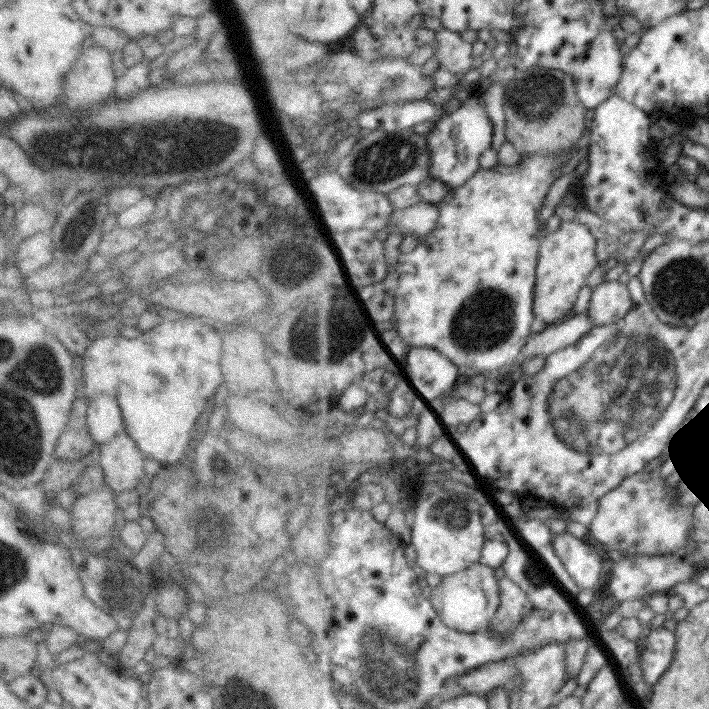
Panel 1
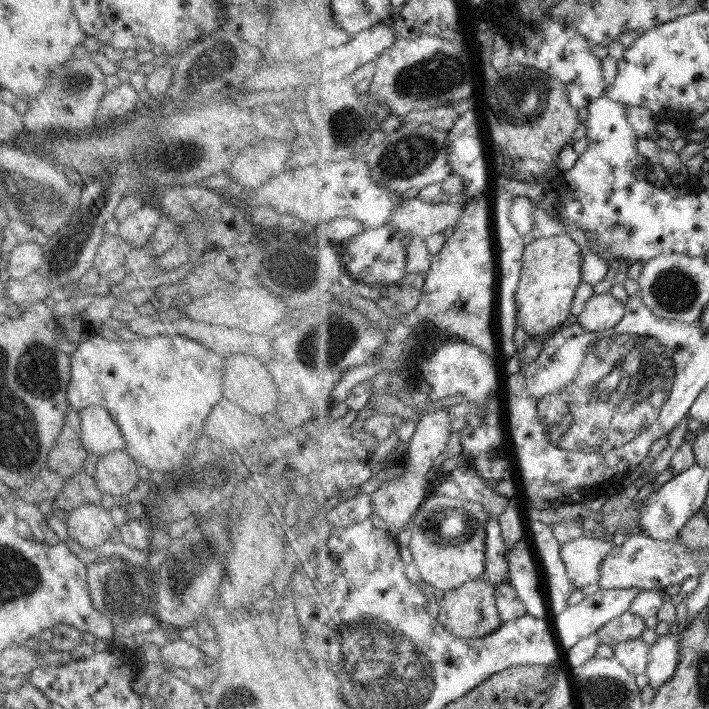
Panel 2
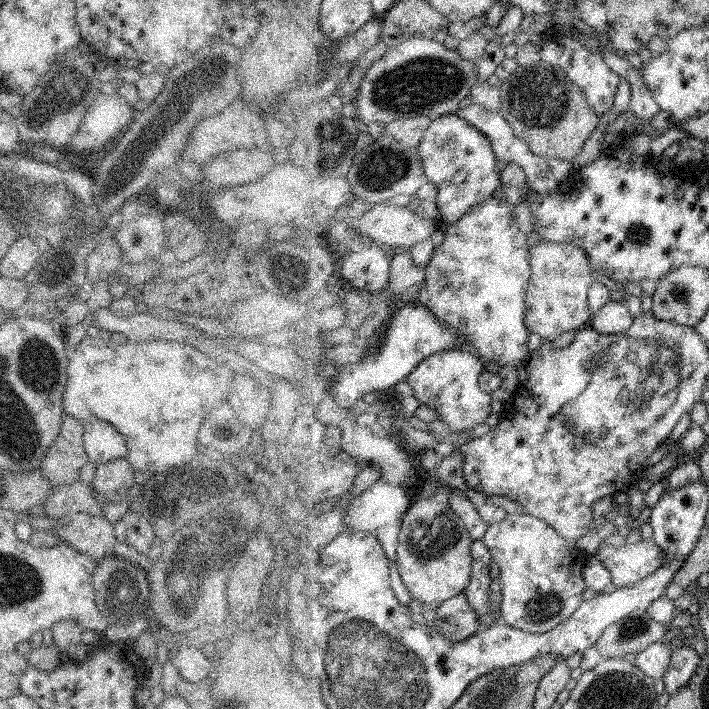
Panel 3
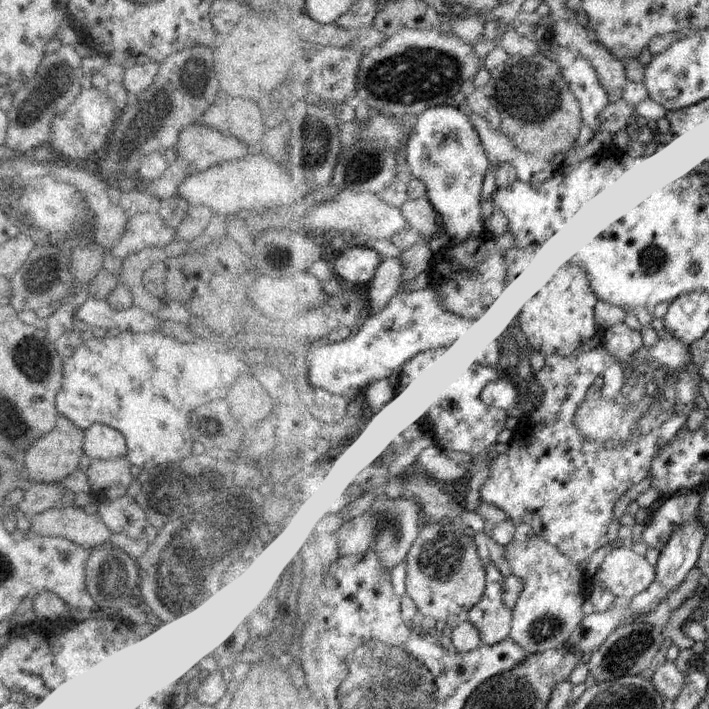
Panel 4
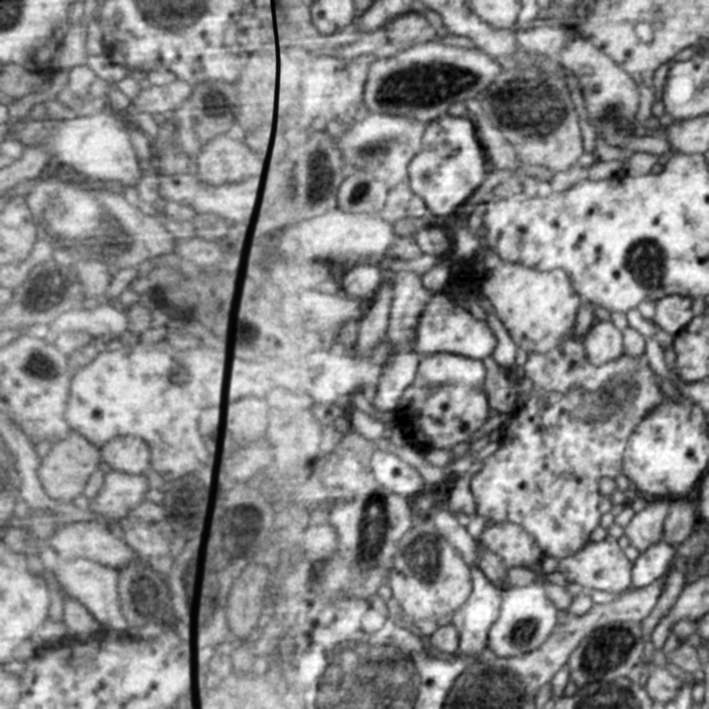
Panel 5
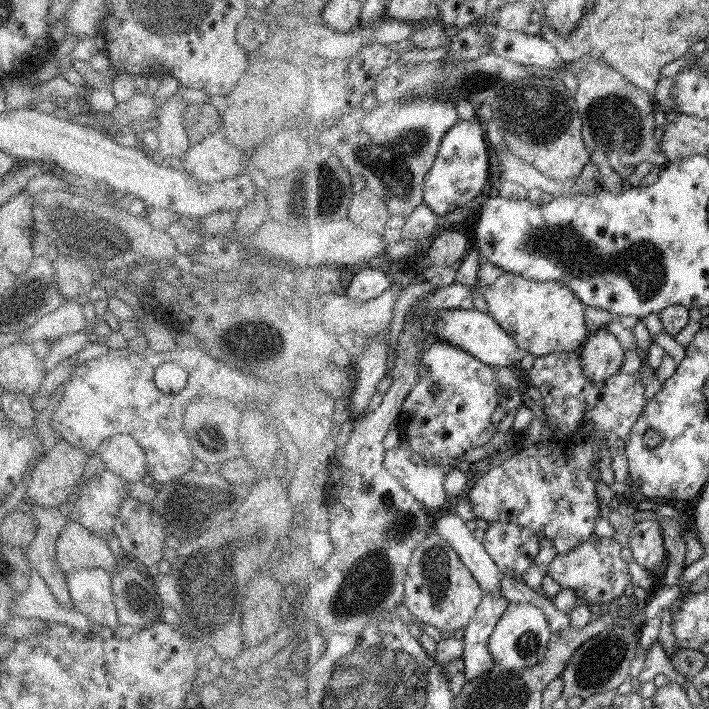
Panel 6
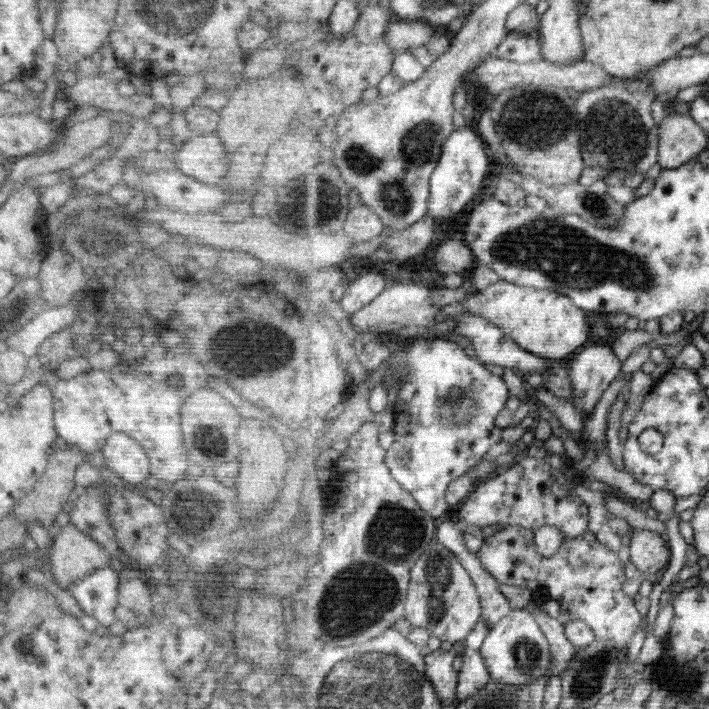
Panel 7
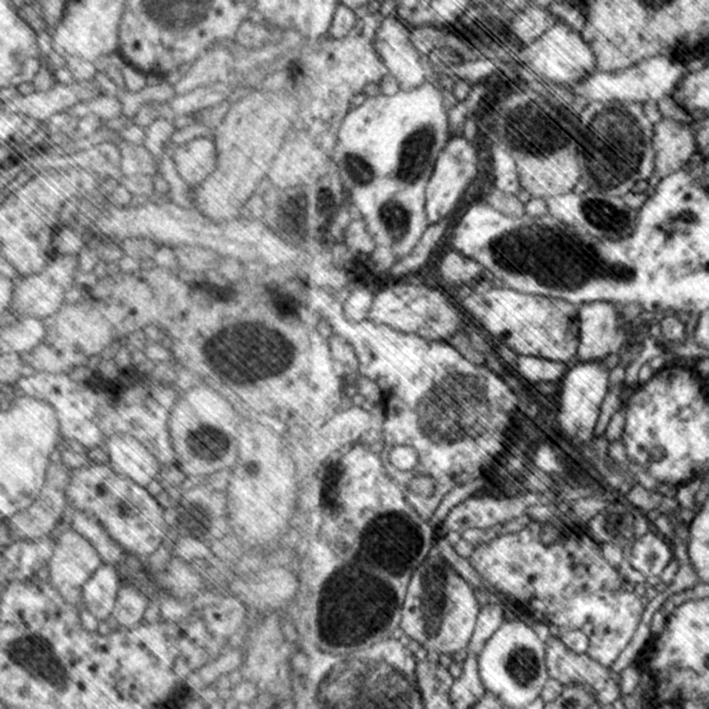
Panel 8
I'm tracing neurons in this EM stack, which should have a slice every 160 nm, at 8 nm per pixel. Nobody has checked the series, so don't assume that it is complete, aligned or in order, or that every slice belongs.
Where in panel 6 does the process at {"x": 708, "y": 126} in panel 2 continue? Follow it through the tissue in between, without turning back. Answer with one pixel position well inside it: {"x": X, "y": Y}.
{"x": 687, "y": 137}

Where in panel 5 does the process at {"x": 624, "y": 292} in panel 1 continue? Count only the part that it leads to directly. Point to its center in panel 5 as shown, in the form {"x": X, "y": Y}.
{"x": 604, "y": 343}

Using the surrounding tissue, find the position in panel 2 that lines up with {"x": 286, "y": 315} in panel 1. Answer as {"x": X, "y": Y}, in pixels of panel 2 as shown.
{"x": 282, "y": 320}

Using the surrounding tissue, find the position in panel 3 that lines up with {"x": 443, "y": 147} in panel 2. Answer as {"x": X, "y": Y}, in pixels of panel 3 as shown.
{"x": 424, "y": 151}

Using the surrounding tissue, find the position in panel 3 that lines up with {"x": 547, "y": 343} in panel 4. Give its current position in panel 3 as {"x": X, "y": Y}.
{"x": 538, "y": 333}

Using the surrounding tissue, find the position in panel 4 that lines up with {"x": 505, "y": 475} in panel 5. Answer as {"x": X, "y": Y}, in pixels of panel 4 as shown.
{"x": 523, "y": 486}

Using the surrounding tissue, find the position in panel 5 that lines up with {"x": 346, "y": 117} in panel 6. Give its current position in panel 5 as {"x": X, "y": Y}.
{"x": 337, "y": 116}

